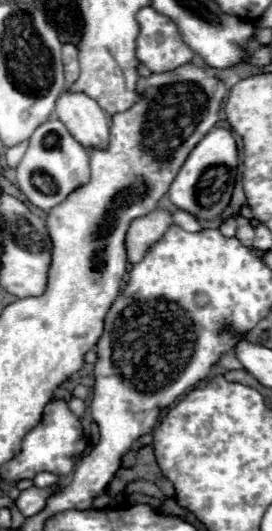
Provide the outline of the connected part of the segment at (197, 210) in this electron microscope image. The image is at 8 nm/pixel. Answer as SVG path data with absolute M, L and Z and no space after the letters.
M212 129L200 141L200 145L192 149L180 173L176 175L168 191L170 201L178 209L194 215L198 221L212 221L212 219L222 217L232 199L232 189L236 181L236 165L238 165L238 151L236 151L236 141L232 133L226 129Z

